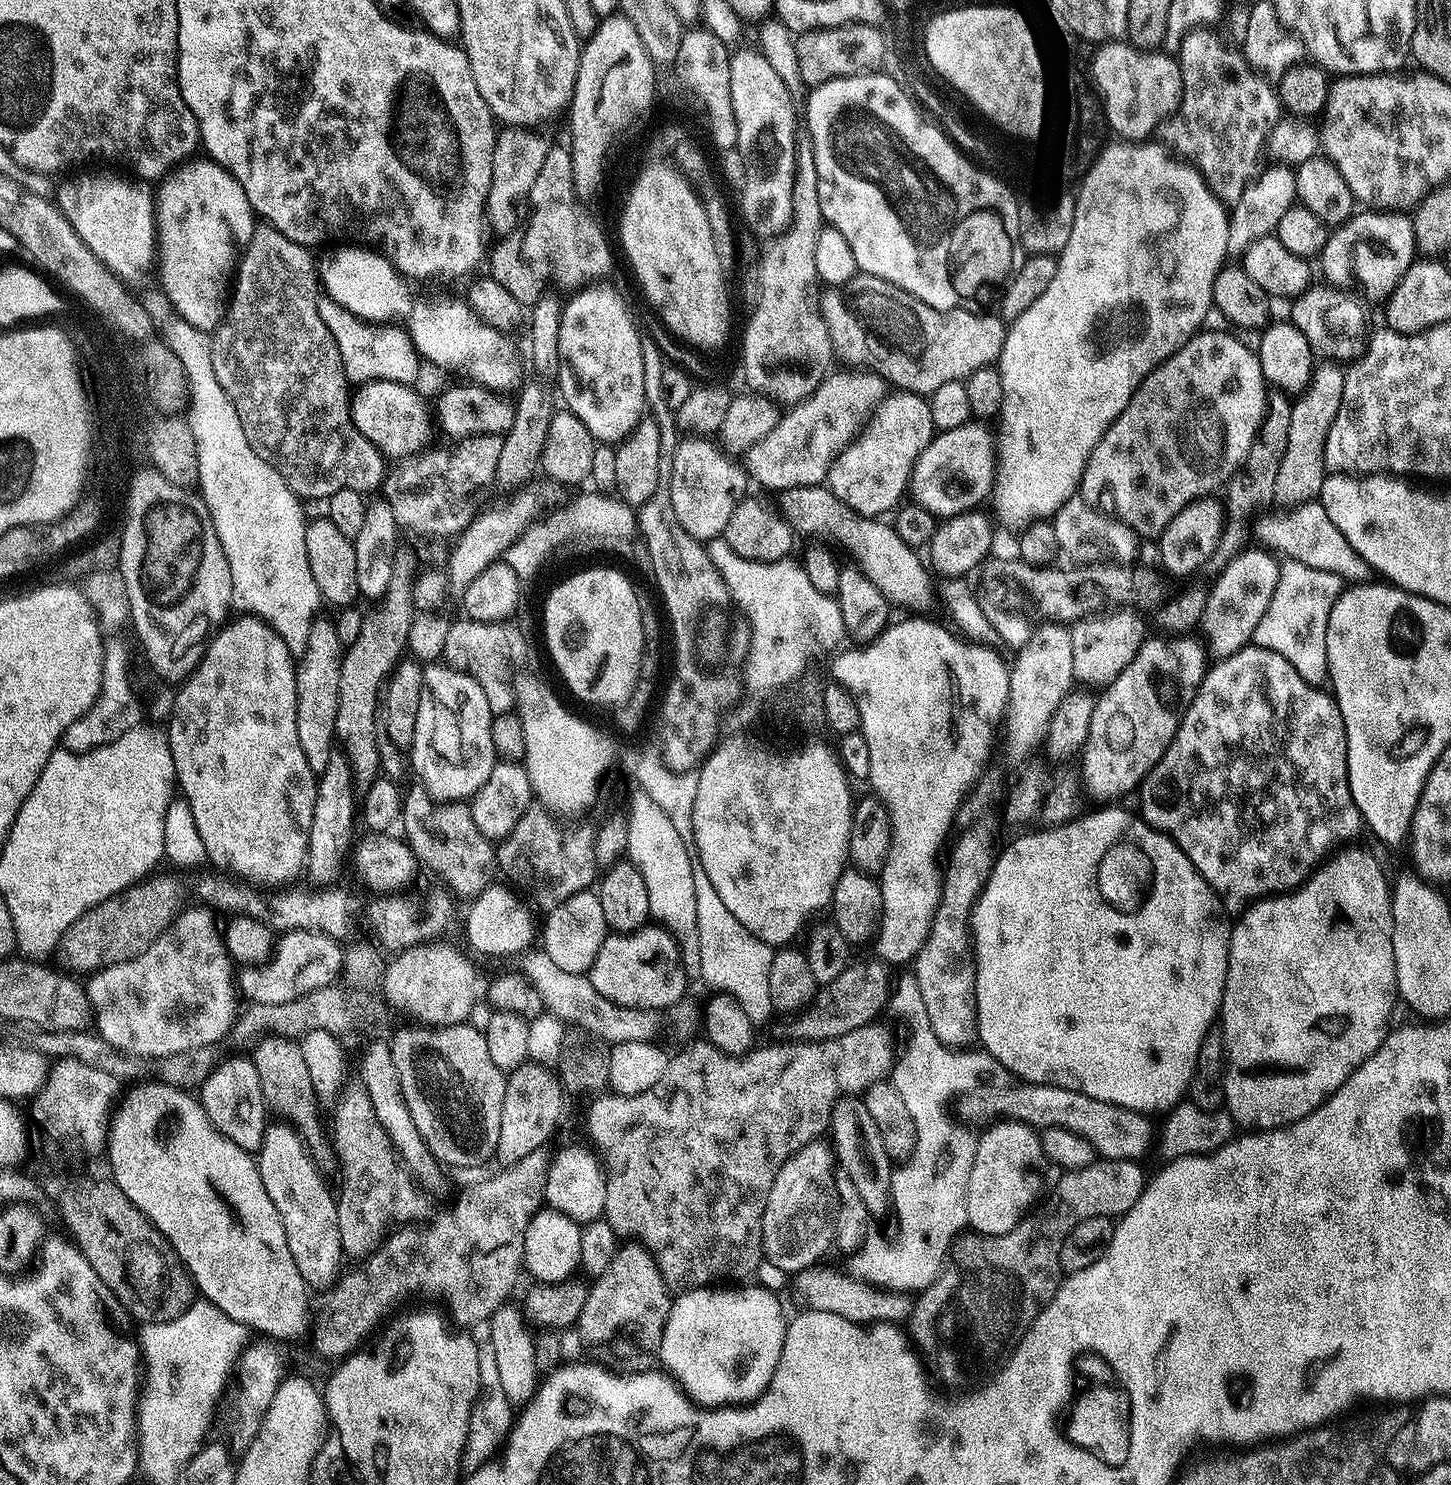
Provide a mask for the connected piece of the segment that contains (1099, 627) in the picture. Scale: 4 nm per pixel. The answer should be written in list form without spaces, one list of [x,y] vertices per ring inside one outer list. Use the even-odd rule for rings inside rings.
[[[1112,606],[1107,610],[1097,611],[1091,616],[1077,620],[1070,628],[1070,642],[1074,653],[1074,674],[1081,685],[1108,685],[1126,666],[1130,666],[1130,658],[1138,654],[1144,645],[1144,620],[1132,606]]]

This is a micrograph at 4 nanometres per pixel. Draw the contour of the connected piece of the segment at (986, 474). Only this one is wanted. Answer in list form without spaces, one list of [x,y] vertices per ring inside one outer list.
[[[975,418],[954,430],[936,432],[912,468],[910,496],[938,518],[957,516],[981,507],[996,483],[998,444],[987,423]]]

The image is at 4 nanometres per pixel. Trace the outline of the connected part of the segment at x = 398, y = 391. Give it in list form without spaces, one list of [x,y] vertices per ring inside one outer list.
[[[372,380],[369,384],[359,385],[350,396],[354,426],[380,451],[381,456],[393,456],[396,462],[425,451],[432,430],[434,432],[429,405],[427,408],[423,398],[414,391],[413,387],[389,380]]]

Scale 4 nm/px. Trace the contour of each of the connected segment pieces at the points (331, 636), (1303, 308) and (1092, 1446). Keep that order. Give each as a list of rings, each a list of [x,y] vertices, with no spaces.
[[[319,619],[313,625],[311,638],[307,642],[307,650],[298,658],[296,666],[296,689],[298,690],[298,742],[302,742],[302,750],[306,754],[306,762],[310,762],[310,770],[321,773],[330,762],[330,754],[334,750],[336,740],[336,719],[338,718],[338,682],[340,681],[340,662],[342,649],[338,642],[338,634],[334,634],[334,623],[331,619]]]
[[[1324,282],[1318,284],[1309,286],[1303,294],[1291,301],[1290,322],[1298,330],[1302,330],[1306,342],[1310,342],[1317,357],[1328,362],[1351,362],[1362,355],[1366,347],[1363,308],[1365,305],[1359,299],[1356,301],[1351,291],[1333,288]]]
[[[1119,1383],[1096,1384],[1088,1388],[1080,1397],[1071,1401],[1068,1412],[1068,1436],[1075,1447],[1081,1448],[1092,1456],[1098,1457],[1104,1464],[1116,1468],[1126,1462],[1130,1450],[1130,1434],[1128,1419],[1130,1418],[1130,1402],[1128,1395]]]

